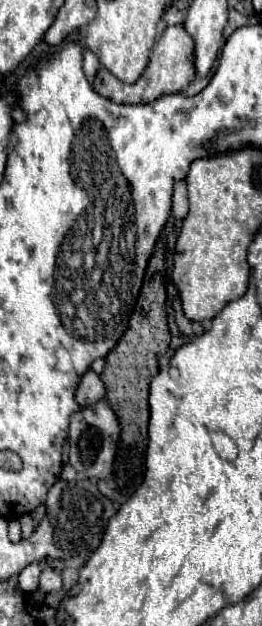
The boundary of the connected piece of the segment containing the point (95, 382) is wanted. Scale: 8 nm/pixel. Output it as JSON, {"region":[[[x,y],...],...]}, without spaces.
{"region":[[[88,370],[80,384],[78,384],[78,390],[76,390],[76,400],[82,408],[88,408],[88,406],[94,406],[96,402],[104,400],[106,396],[106,388],[100,380],[100,376],[94,372],[94,370]]]}

